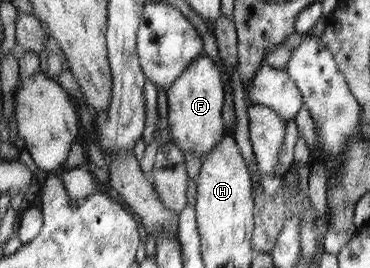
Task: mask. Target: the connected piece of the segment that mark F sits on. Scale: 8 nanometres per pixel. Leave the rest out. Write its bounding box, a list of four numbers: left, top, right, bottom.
[166,54,227,160]

